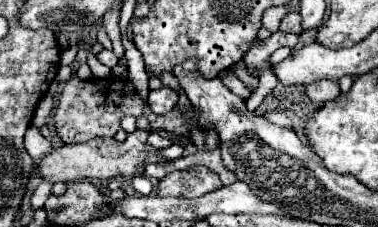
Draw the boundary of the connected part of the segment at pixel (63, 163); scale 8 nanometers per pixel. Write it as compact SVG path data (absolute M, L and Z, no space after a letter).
M138 129L124 143L118 143L116 139L90 139L86 143L76 145L64 145L48 153L38 163L38 177L50 183L72 183L80 179L114 179L114 177L132 177L138 169L138 165L146 159L146 131Z

